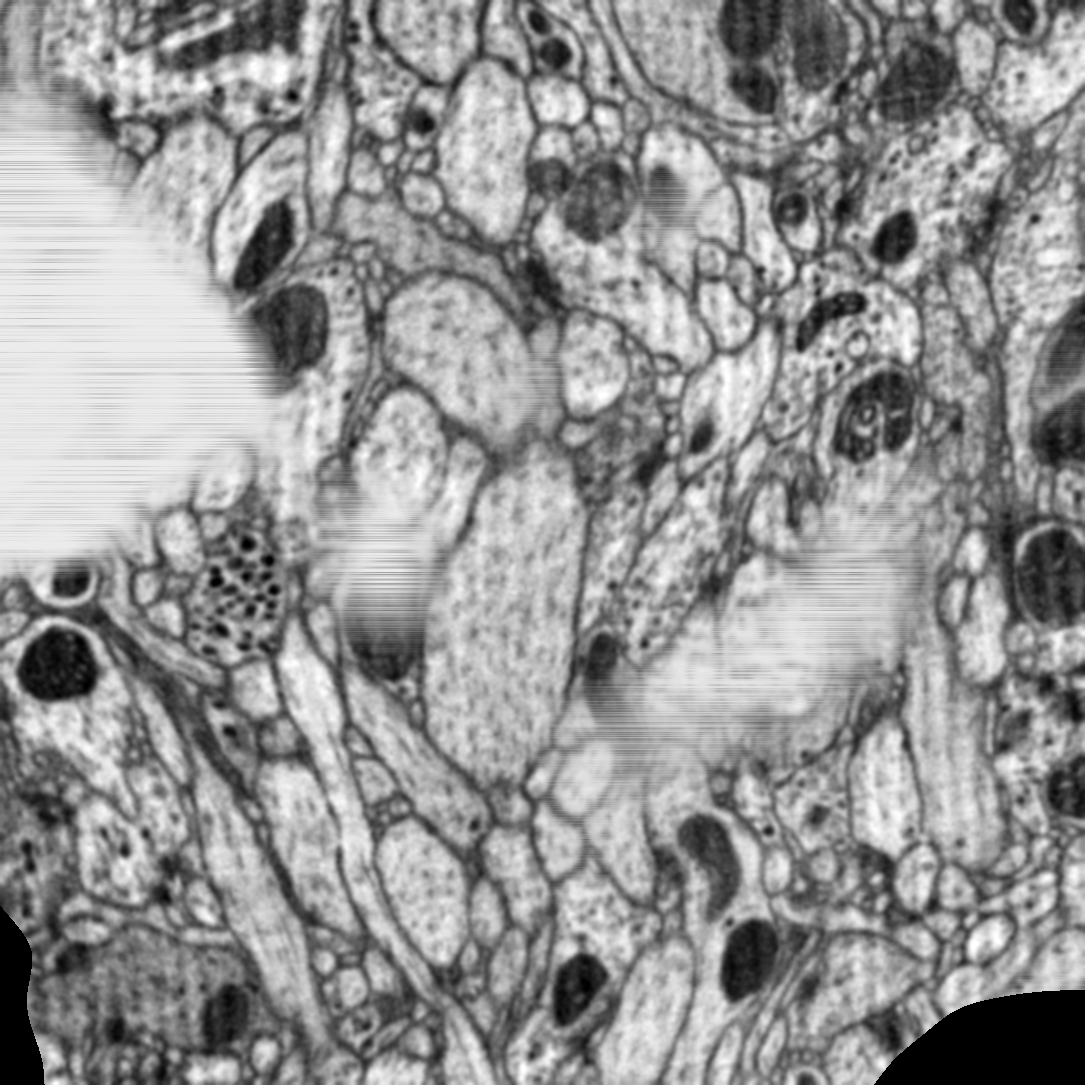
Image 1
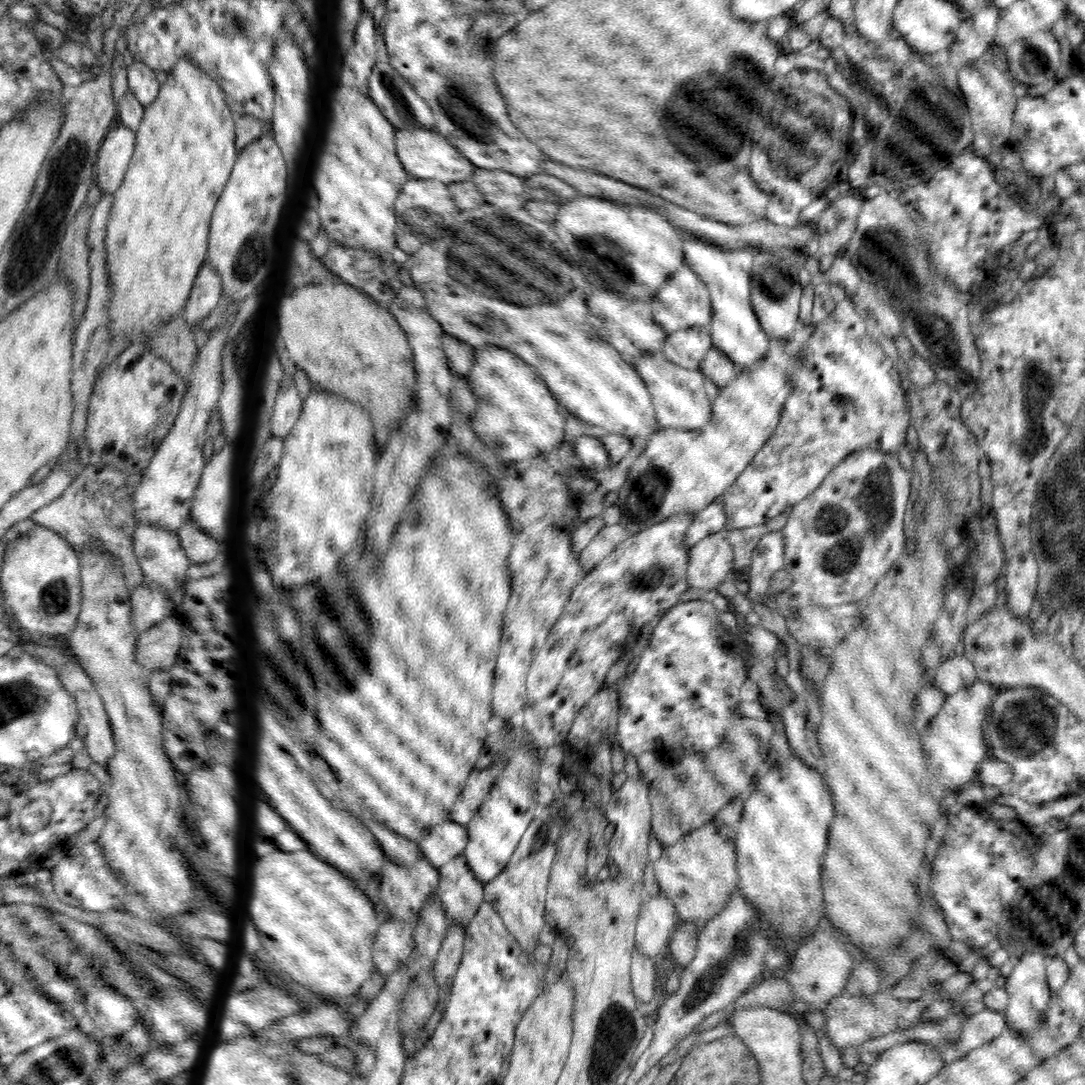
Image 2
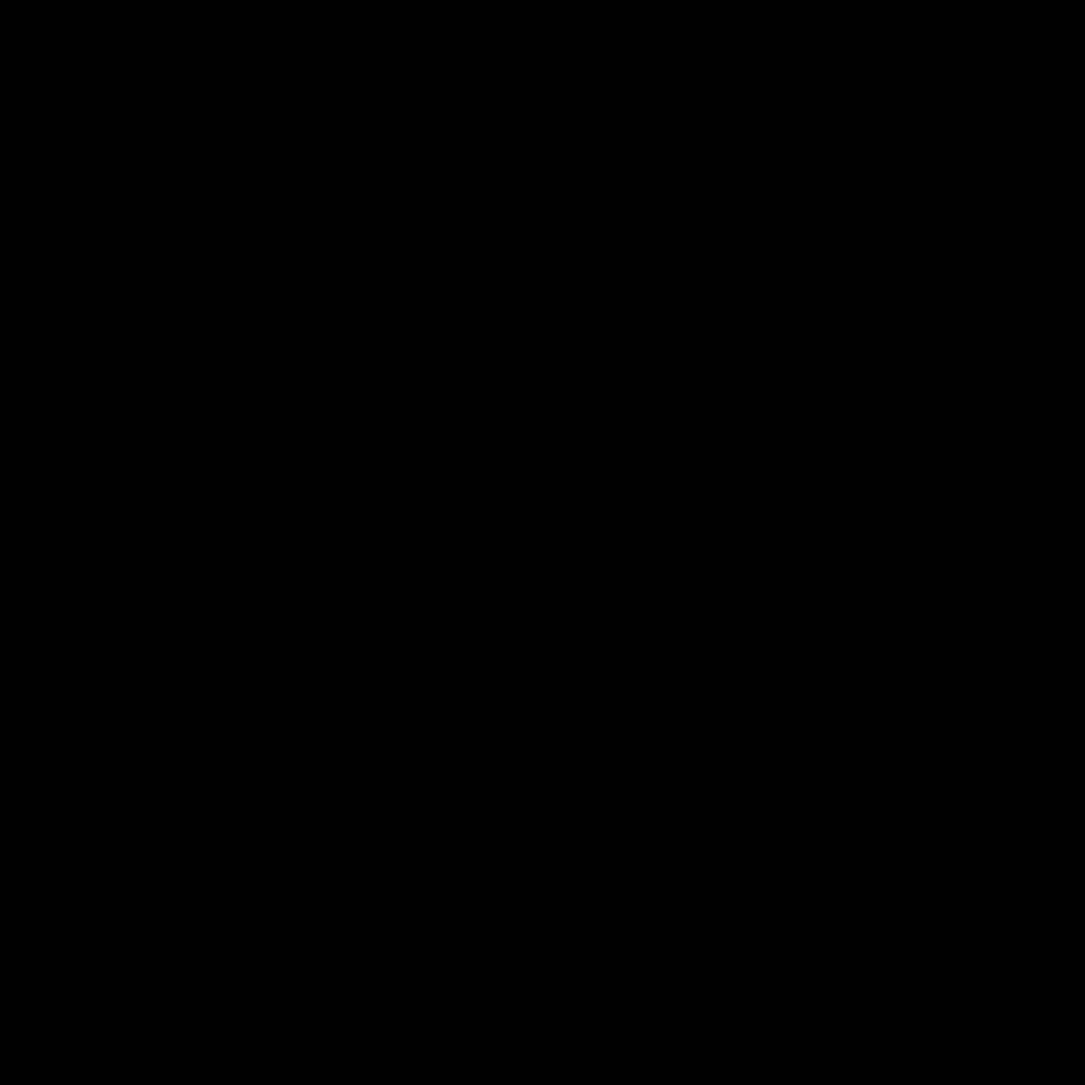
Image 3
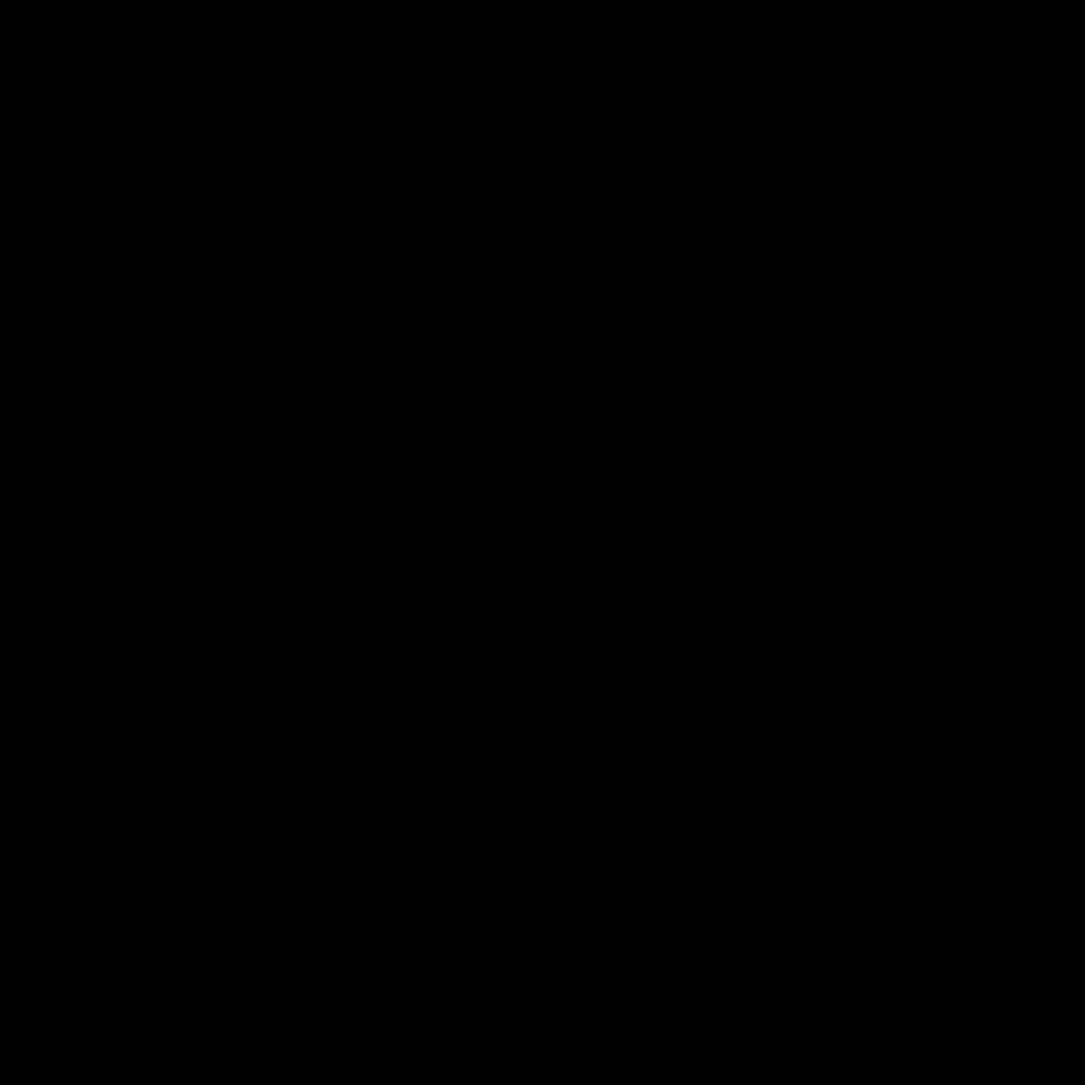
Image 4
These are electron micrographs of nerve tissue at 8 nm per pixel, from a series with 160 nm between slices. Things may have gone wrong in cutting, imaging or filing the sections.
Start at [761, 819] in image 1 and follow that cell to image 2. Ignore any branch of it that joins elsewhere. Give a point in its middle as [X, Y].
[629, 843]

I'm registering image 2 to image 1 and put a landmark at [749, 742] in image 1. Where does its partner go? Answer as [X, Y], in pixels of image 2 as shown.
[643, 796]

